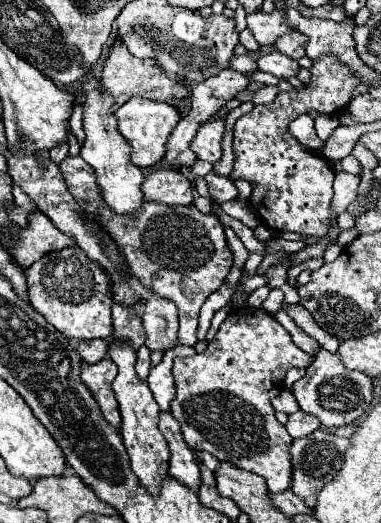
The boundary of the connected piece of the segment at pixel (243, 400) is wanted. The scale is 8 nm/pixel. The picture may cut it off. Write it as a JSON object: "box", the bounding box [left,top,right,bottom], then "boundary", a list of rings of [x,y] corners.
{"box":[171,308,311,492],"boundary":[[[237,308],[227,314],[217,334],[209,342],[207,350],[193,358],[173,360],[173,378],[177,394],[171,400],[171,414],[179,420],[183,440],[191,450],[203,450],[217,456],[221,462],[235,464],[241,470],[259,474],[267,480],[269,492],[285,492],[291,486],[291,442],[289,432],[277,422],[271,398],[279,396],[285,388],[283,380],[289,368],[307,368],[311,356],[297,348],[291,334],[265,310],[261,308]]]}

